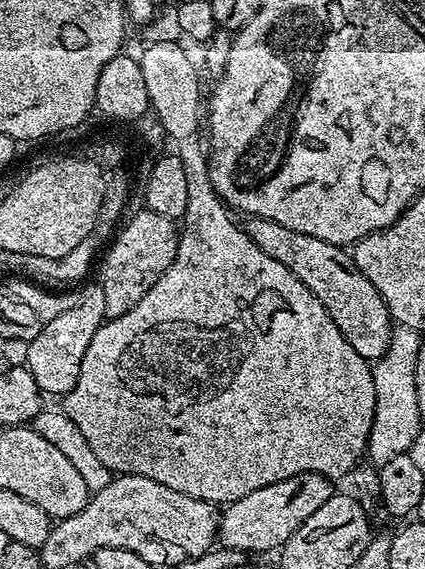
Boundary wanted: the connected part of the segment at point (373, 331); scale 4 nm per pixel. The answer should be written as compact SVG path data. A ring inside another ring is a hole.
M249 217L245 222L248 223L243 223L242 228L247 232L248 239L258 244L270 260L278 260L278 264L290 268L290 272L294 272L294 276L298 276L298 280L302 280L302 284L318 296L318 304L330 312L330 320L338 324L338 332L350 340L350 348L354 348L358 356L377 360L386 354L394 323L378 288L362 276L345 247L326 244L326 240L318 240L318 236L306 236L306 232L282 228L282 224L274 224L265 218Z

